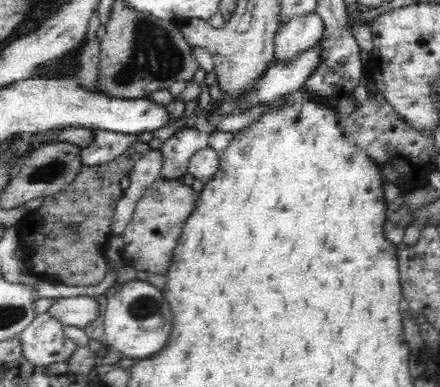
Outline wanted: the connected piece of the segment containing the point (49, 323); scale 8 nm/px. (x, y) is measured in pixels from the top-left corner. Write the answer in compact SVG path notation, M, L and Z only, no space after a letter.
M44 313L36 316L19 335L22 358L34 364L49 364L66 361L77 348L72 339L64 336L63 325Z

